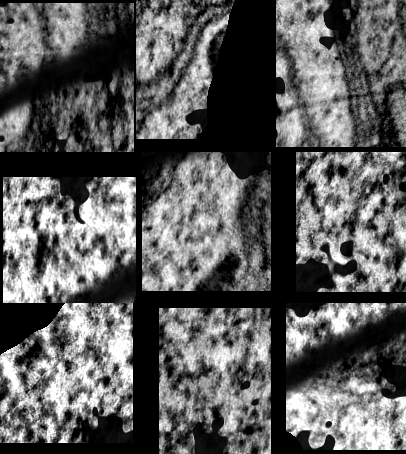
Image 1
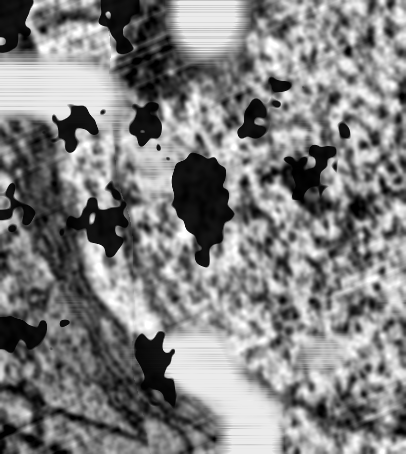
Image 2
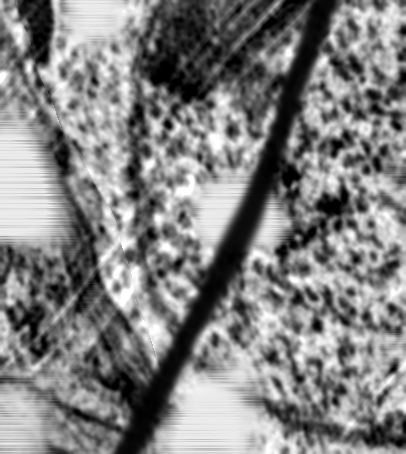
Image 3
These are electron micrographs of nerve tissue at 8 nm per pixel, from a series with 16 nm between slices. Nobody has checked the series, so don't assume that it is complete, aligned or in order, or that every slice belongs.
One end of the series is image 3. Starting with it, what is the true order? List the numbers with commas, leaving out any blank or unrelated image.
3, 1, 2

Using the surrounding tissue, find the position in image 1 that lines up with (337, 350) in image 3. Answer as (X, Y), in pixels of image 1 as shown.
(202, 336)

